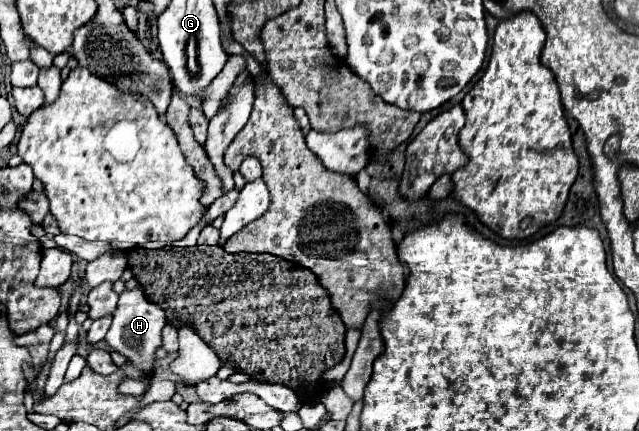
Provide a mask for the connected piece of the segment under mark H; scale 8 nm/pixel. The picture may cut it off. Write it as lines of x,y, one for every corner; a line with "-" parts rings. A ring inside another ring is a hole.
138,288
124,290
118,300
116,314
112,318
112,326
106,334
106,342
112,350
126,356
142,376
152,376
156,370
156,350
162,344
162,328
166,326
166,314
160,306
146,300
146,294

